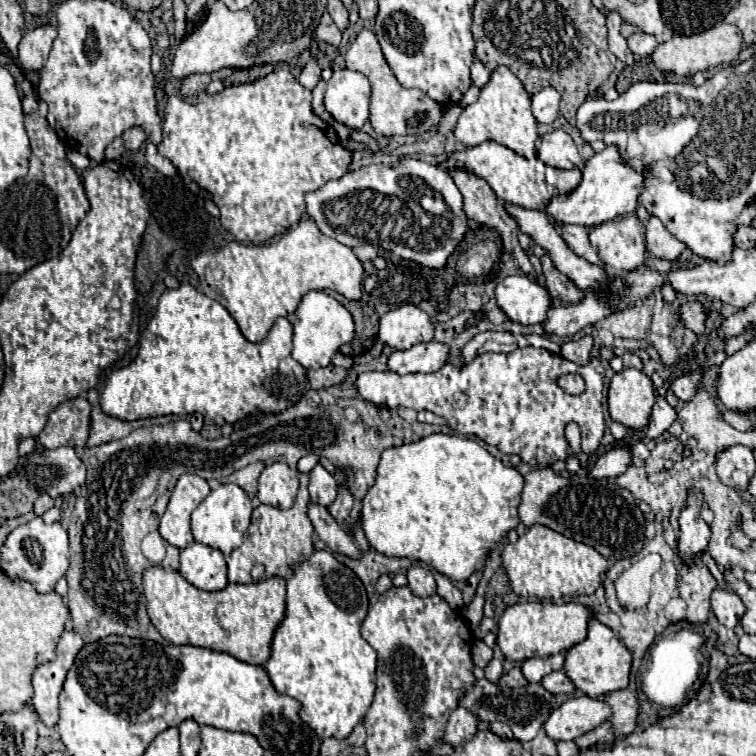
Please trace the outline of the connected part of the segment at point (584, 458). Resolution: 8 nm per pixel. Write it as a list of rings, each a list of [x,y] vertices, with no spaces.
[[[570,422],[565,428],[565,437],[571,448],[575,452],[576,456],[578,457],[581,466],[584,467],[588,461],[588,455],[584,454],[580,447],[581,432],[579,430],[580,428],[576,423]]]

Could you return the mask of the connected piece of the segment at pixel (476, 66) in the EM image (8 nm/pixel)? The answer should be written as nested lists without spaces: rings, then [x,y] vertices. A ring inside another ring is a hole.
[[[474,60],[474,64],[472,64],[472,82],[478,88],[482,88],[482,86],[486,86],[488,80],[490,80],[490,70],[480,60]]]

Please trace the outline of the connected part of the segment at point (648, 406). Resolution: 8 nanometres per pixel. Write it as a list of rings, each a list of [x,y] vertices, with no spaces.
[[[634,368],[618,372],[608,388],[608,412],[612,420],[630,430],[644,430],[656,400],[652,380]]]

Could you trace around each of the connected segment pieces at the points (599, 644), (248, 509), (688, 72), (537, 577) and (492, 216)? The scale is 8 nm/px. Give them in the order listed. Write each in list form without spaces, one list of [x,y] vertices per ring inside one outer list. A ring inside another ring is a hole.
[[[594,618],[588,624],[586,640],[572,646],[566,652],[564,672],[568,674],[568,678],[574,682],[574,686],[580,692],[584,692],[586,696],[600,696],[600,694],[608,694],[608,692],[626,688],[628,676],[630,676],[630,666],[632,666],[632,652],[624,646],[624,642],[620,642],[620,638],[606,624],[602,624]]]
[[[222,484],[220,488],[212,490],[208,498],[192,512],[192,534],[194,540],[200,544],[206,544],[210,548],[220,550],[224,556],[228,556],[234,548],[242,544],[244,532],[250,526],[252,516],[252,502],[248,494],[238,484]]]
[[[722,22],[702,34],[694,34],[694,36],[674,34],[668,42],[662,42],[654,50],[652,62],[664,72],[676,72],[678,76],[692,76],[696,72],[704,72],[714,66],[732,64],[734,60],[738,60],[740,50],[742,50],[742,32],[736,26]]]
[[[536,524],[518,538],[516,544],[506,544],[502,552],[504,568],[512,582],[512,588],[522,598],[562,598],[562,596],[584,596],[594,594],[596,588],[604,582],[606,570],[610,568],[608,560],[582,542],[566,538],[548,526]]]
[[[458,168],[448,170],[448,172],[450,172],[450,176],[454,178],[454,182],[456,182],[458,190],[462,192],[462,196],[464,196],[464,210],[466,210],[468,218],[470,218],[470,220],[476,220],[476,222],[480,222],[480,224],[486,224],[488,228],[498,230],[498,232],[502,234],[502,240],[504,240],[504,250],[514,256],[516,266],[518,266],[522,272],[526,272],[528,276],[534,278],[534,268],[532,268],[528,256],[524,254],[524,250],[518,246],[518,224],[516,224],[516,220],[508,214],[508,210],[506,210],[506,206],[504,206],[504,200],[500,200],[500,198],[496,196],[496,192],[488,186],[486,180],[474,176],[474,174],[470,174],[470,172],[458,170]]]

